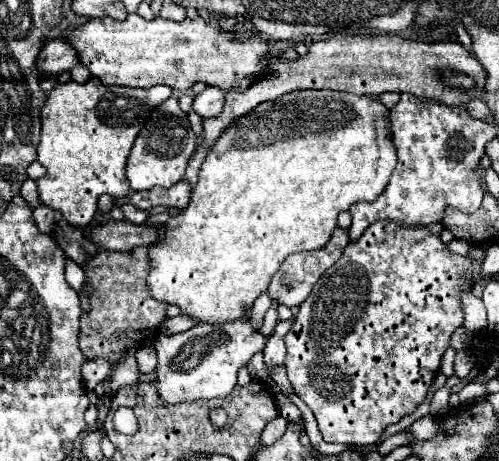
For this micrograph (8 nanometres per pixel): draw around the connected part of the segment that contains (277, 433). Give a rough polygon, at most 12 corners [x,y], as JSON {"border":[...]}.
{"border":[[271,419],[261,435],[263,445],[285,435],[287,419]]}

